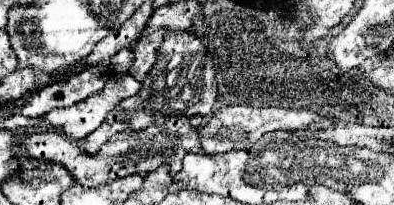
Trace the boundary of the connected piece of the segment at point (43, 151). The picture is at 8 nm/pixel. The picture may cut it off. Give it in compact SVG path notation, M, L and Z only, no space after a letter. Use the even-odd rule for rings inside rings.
M168 116L164 120L164 124L152 124L142 132L132 132L132 134L120 132L116 136L110 136L110 140L96 154L84 152L78 142L68 140L64 134L60 134L56 130L46 130L40 134L22 134L22 136L18 136L16 146L24 156L46 160L46 162L60 164L60 166L68 168L68 172L72 172L72 178L82 186L100 186L100 184L108 184L110 180L130 176L130 174L144 176L144 174L156 170L160 164L168 164L170 174L174 176L180 172L182 158L188 152L192 152L192 154L202 152L200 140L198 140L198 130L194 130L188 124L186 116Z

